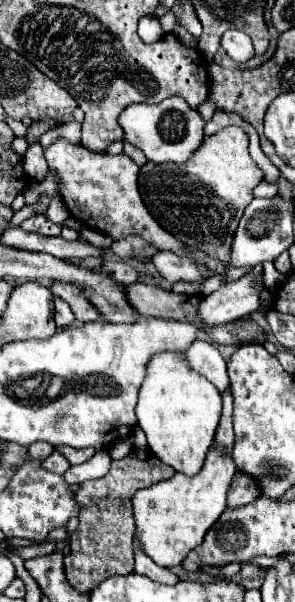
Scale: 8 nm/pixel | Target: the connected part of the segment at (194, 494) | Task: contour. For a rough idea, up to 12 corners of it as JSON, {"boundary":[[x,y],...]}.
{"boundary":[[211,447],[201,473],[131,497],[135,535],[181,565],[227,509],[237,469]]}

